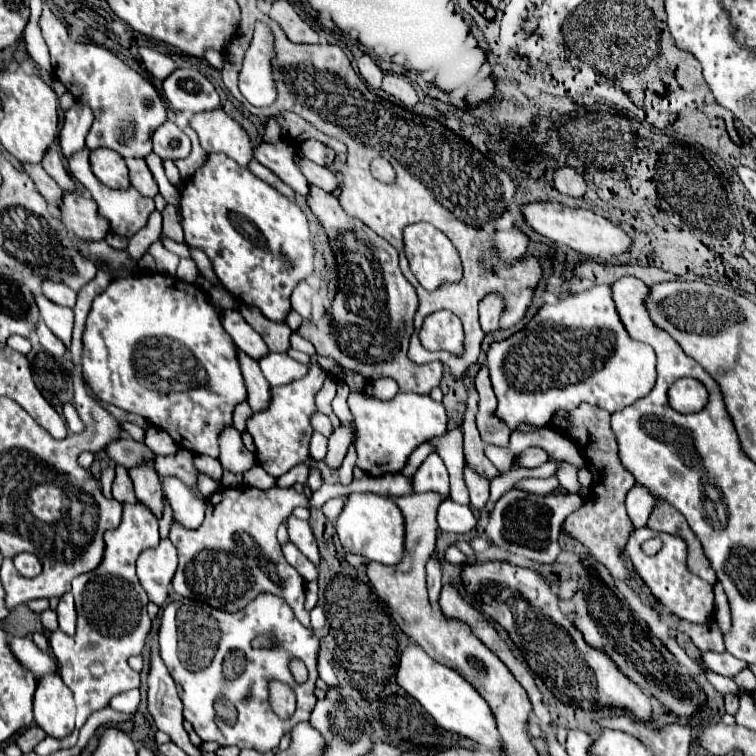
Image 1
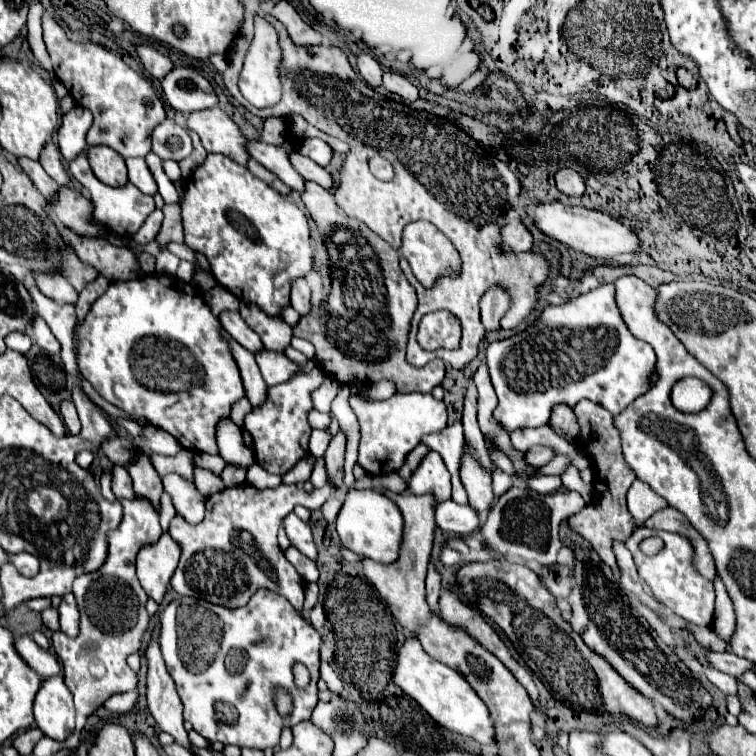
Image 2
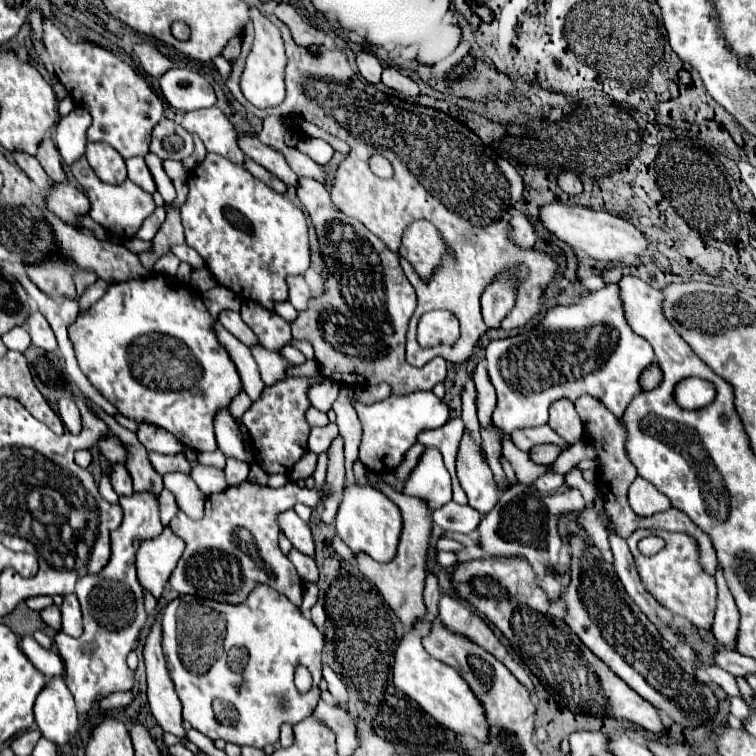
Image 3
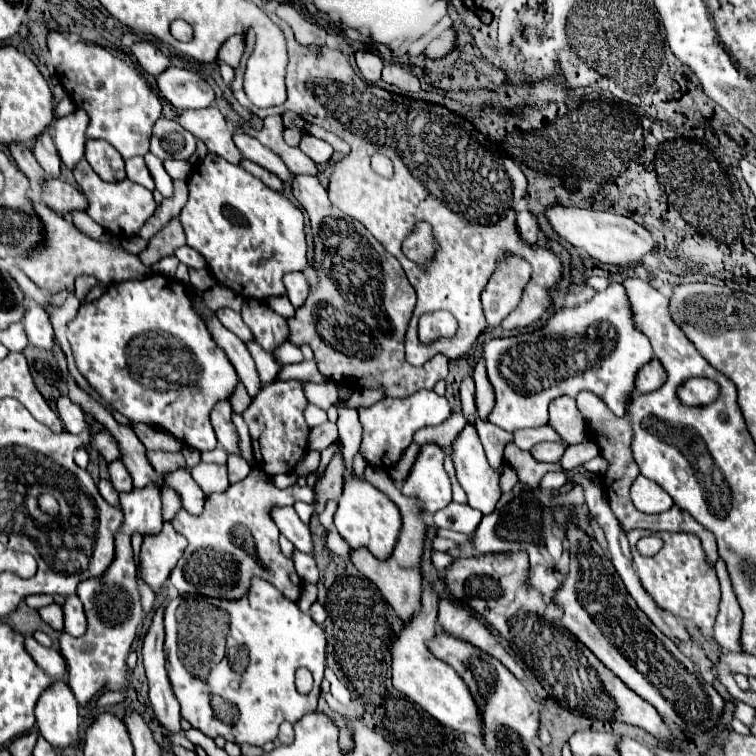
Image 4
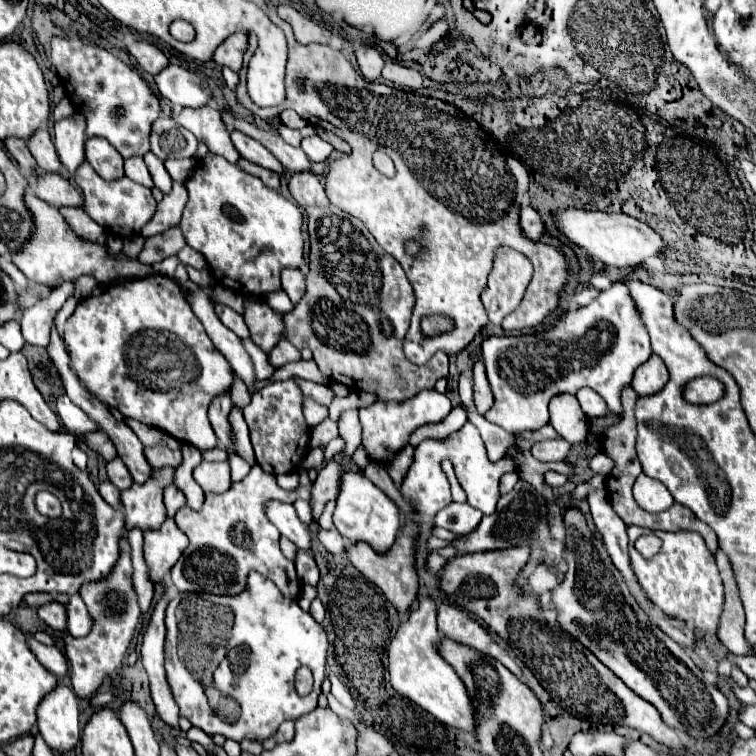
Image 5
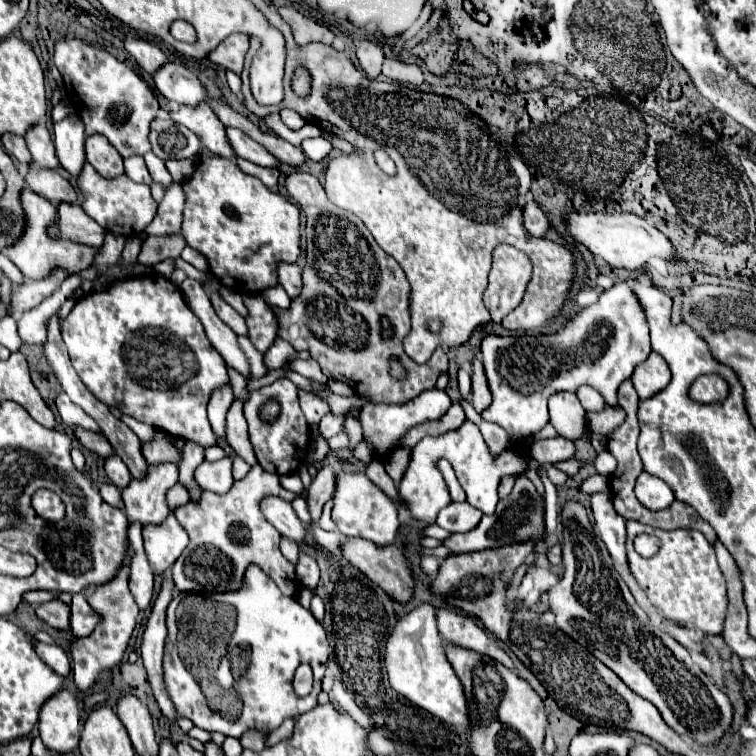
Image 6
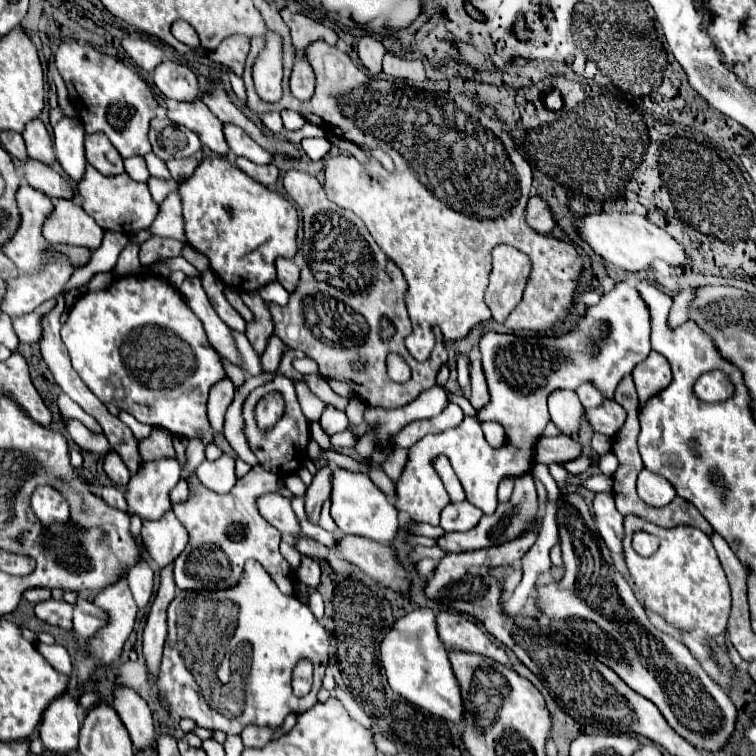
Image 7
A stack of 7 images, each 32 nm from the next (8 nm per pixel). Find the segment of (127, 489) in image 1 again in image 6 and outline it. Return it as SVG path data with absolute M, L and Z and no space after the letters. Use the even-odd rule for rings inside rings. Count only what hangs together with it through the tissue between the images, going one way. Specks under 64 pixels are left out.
M112 456L106 460L106 474L110 478L110 482L114 482L118 488L126 488L128 482L132 480L132 474L128 472L128 468L124 466L124 462L120 460L120 456Z

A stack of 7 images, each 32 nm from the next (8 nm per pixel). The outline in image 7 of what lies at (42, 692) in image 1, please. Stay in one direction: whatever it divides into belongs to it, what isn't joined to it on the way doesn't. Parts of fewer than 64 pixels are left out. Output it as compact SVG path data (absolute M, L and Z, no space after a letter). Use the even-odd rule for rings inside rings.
M68 692L60 694L60 698L50 702L48 710L42 712L38 730L46 750L60 754L76 750L80 732L78 702Z

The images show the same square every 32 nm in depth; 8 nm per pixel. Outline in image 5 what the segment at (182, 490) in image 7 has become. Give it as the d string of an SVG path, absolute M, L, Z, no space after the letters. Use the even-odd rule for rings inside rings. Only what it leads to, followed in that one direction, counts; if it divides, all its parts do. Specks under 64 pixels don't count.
M166 486L164 488L164 506L166 506L166 516L172 518L184 506L184 494L178 488Z

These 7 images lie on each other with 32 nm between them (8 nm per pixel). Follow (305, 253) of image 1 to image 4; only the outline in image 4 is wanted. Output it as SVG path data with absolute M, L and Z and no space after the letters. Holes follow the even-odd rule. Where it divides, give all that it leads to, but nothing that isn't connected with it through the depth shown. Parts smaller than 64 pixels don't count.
M208 154L200 164L194 166L194 172L188 180L188 188L188 202L180 212L186 242L190 248L198 250L204 256L208 270L218 280L218 284L234 290L242 298L256 298L260 302L266 302L270 296L284 296L284 274L304 272L308 266L308 246L302 210L296 208L284 194L270 190L242 166L230 164L216 154Z

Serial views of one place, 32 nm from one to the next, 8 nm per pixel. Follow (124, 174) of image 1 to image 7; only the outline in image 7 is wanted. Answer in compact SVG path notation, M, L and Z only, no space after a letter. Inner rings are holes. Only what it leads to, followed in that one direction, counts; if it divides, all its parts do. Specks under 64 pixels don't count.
M104 134L86 136L86 160L104 176L118 176L124 172L118 150Z

